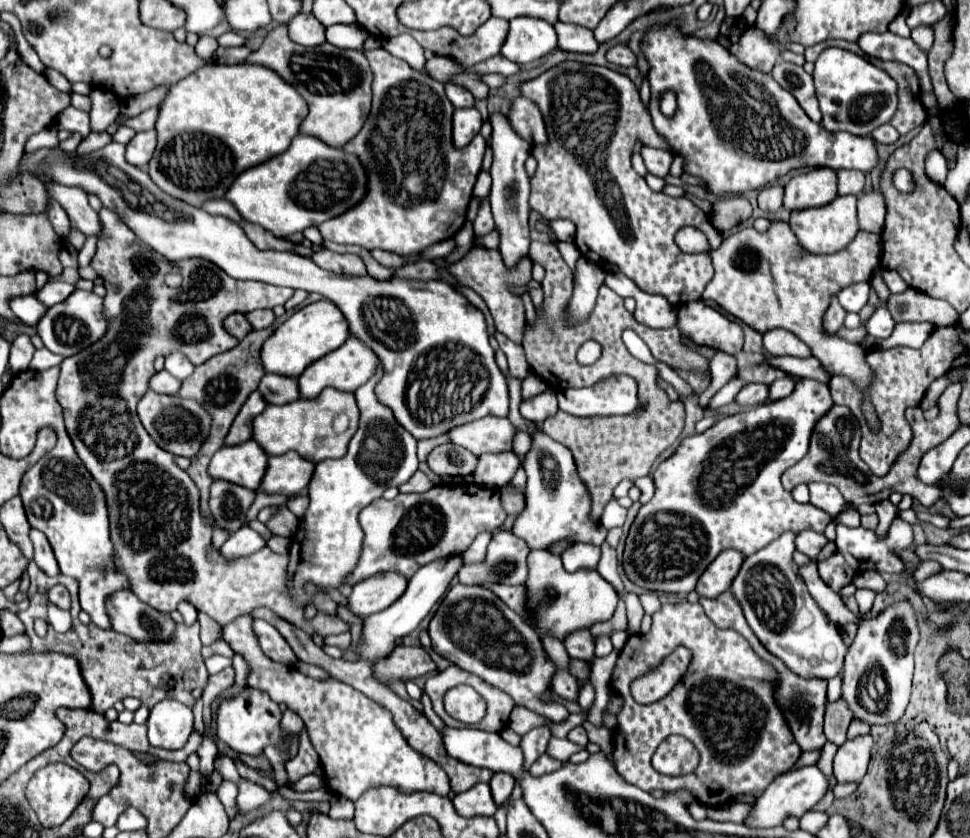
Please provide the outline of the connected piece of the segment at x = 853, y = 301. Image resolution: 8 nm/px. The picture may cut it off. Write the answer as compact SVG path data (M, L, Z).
M853 283L853 285L845 287L837 297L839 297L839 303L843 305L845 311L859 313L861 307L867 303L869 283Z

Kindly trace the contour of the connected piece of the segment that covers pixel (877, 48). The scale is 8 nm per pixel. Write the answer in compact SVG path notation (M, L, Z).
M885 31L885 33L863 35L859 39L859 45L861 45L863 53L867 53L875 59L899 61L899 63L913 67L919 77L921 91L933 93L933 85L931 85L931 77L929 77L929 69L927 69L927 55L913 43L913 39L903 39L891 31Z

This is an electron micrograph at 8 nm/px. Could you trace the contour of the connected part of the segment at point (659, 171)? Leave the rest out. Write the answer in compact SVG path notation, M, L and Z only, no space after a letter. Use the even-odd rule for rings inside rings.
M643 145L641 157L643 157L645 167L649 169L649 173L653 173L653 175L657 175L657 177L665 177L665 175L669 173L669 165L671 165L671 161L673 161L673 155L671 155L669 151Z

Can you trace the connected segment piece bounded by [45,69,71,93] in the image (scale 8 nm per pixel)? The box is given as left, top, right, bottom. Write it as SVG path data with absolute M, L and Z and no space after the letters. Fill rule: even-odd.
M45 69L45 77L47 77L47 81L49 81L53 87L57 87L57 89L61 89L61 91L65 91L65 93L71 93L71 83L69 83L59 71L55 71L55 69Z

